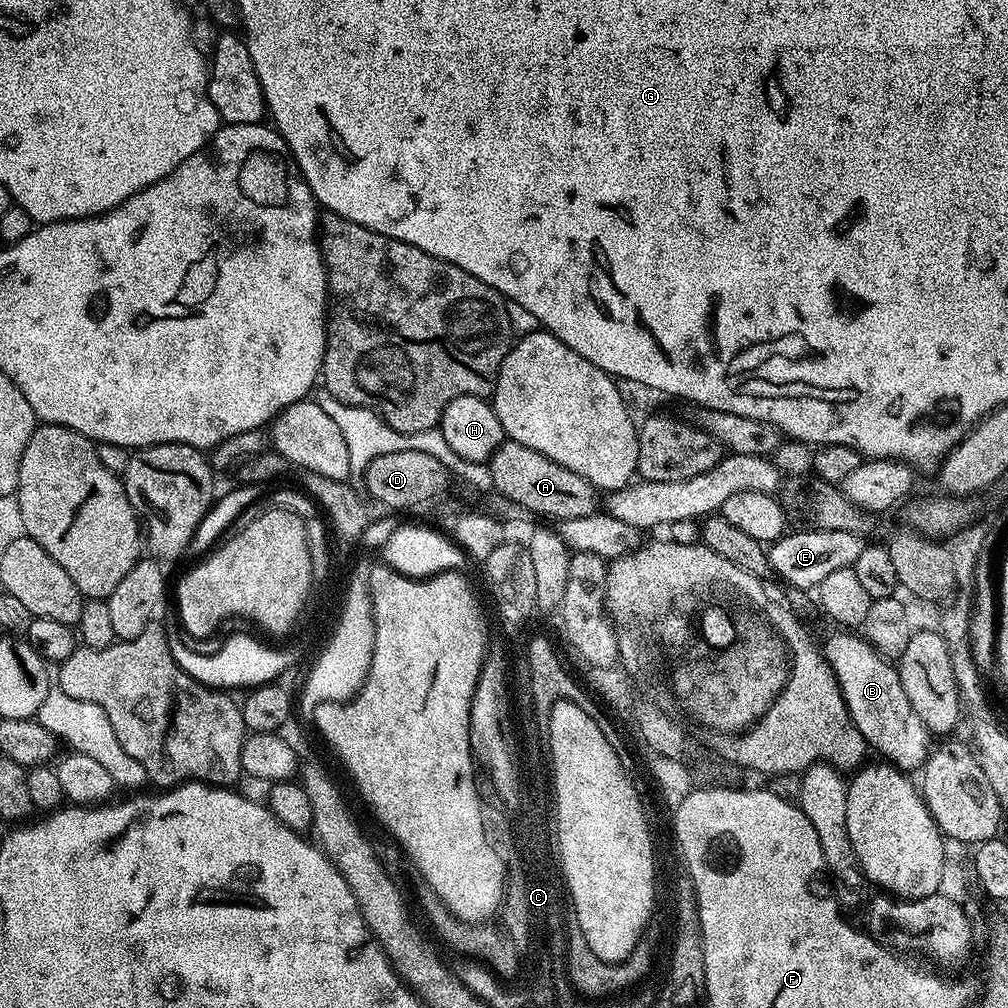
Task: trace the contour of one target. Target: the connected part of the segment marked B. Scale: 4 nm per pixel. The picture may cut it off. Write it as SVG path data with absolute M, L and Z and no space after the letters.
M856 634L844 635L848 636L832 636L822 644L822 655L836 675L850 718L858 726L865 745L869 749L877 748L885 761L901 770L923 769L930 755L930 733L922 718L914 714L906 690L902 690L899 671L874 652L867 640Z

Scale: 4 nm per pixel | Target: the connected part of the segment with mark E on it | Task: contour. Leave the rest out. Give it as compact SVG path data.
M796 530L789 531L767 549L768 560L775 575L786 580L786 584L805 590L815 589L826 578L826 574L834 574L834 570L850 568L852 563L862 554L866 540L858 533L847 533L845 530Z

